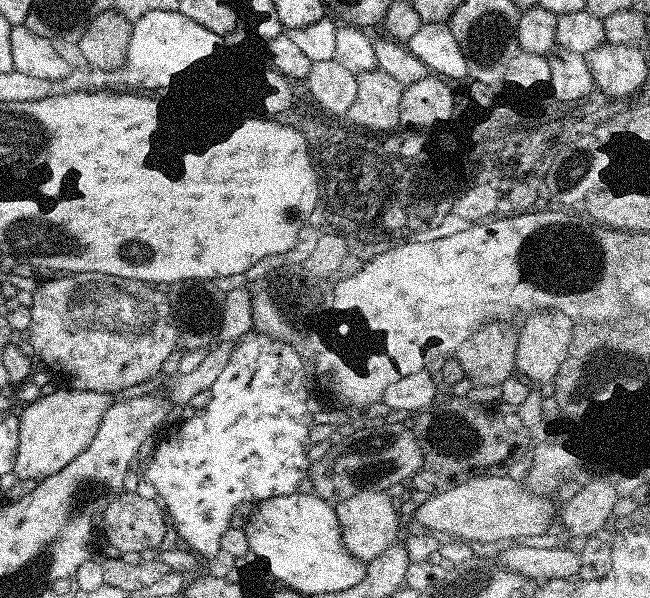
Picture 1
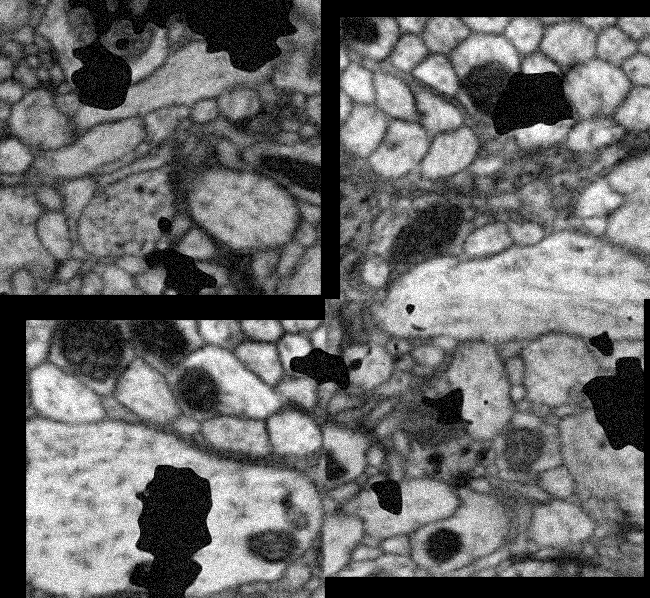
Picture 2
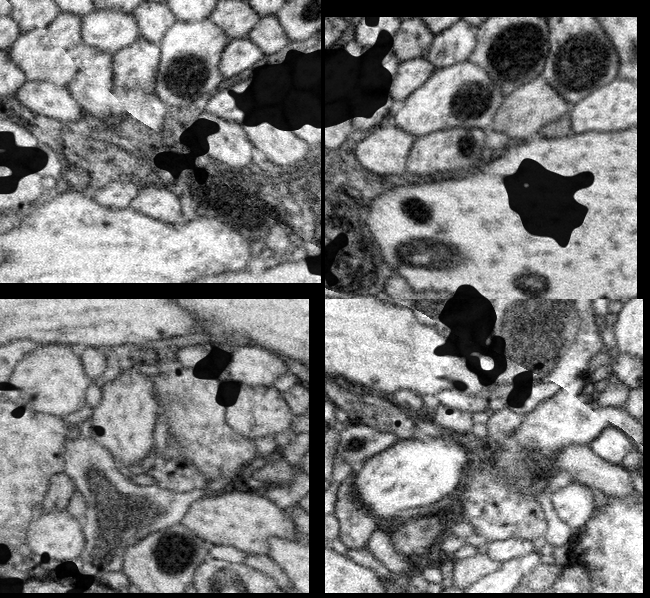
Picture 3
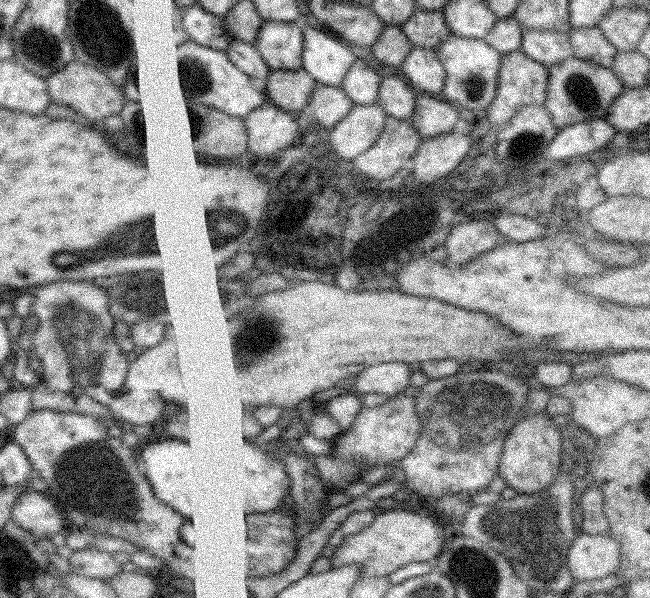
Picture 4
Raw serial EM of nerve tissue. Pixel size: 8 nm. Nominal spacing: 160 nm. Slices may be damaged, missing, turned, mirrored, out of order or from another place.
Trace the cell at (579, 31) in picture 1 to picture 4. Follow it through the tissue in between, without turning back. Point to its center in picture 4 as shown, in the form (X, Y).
(577, 91)

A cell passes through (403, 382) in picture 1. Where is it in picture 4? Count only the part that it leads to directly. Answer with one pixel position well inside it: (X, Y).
(387, 379)

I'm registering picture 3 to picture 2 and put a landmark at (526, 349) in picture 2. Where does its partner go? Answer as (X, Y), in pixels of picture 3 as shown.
(85, 354)

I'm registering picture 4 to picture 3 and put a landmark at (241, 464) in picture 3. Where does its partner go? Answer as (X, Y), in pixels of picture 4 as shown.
(410, 477)

